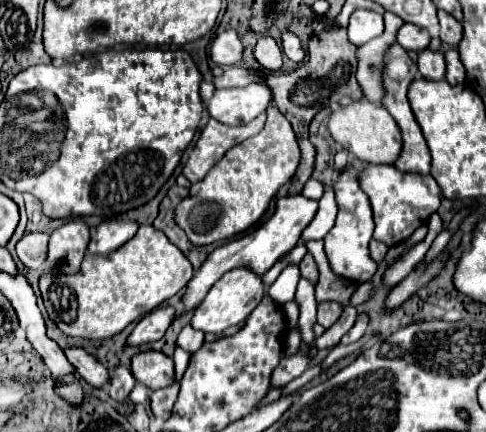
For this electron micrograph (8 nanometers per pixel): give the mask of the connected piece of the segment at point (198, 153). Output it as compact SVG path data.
M260 115L258 119L254 119L248 125L228 127L216 119L210 119L204 125L200 139L196 141L196 147L192 149L182 173L188 177L190 183L198 183L224 157L224 153L230 147L242 143L248 137L258 135L260 129L264 127L264 121L266 121L266 117Z

